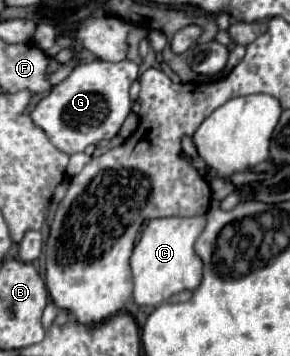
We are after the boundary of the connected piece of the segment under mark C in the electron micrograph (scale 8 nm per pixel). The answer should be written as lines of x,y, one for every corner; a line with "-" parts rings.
206,216
154,218
144,224
138,244
130,256
134,276
134,302
138,306
158,306
182,290
196,290
202,280
202,260
194,254
194,242
202,234

